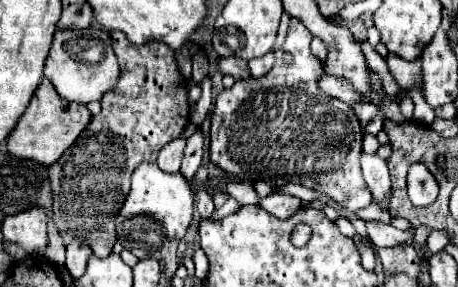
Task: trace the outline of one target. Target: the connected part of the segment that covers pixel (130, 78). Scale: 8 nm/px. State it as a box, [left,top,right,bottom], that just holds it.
[50,32,190,258]

